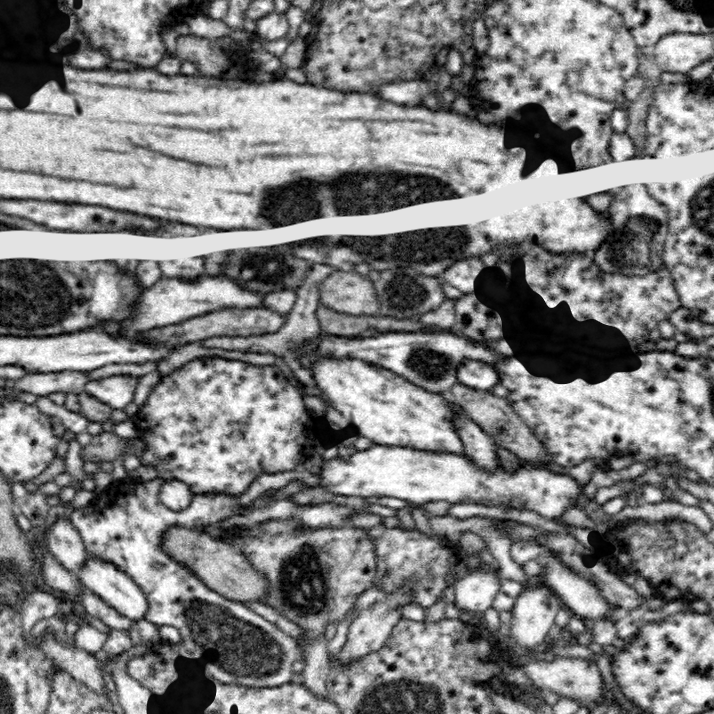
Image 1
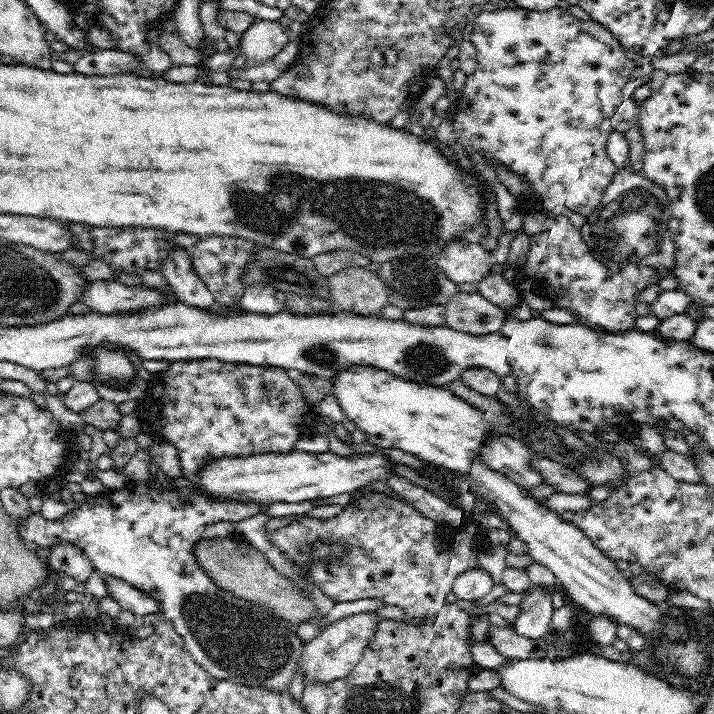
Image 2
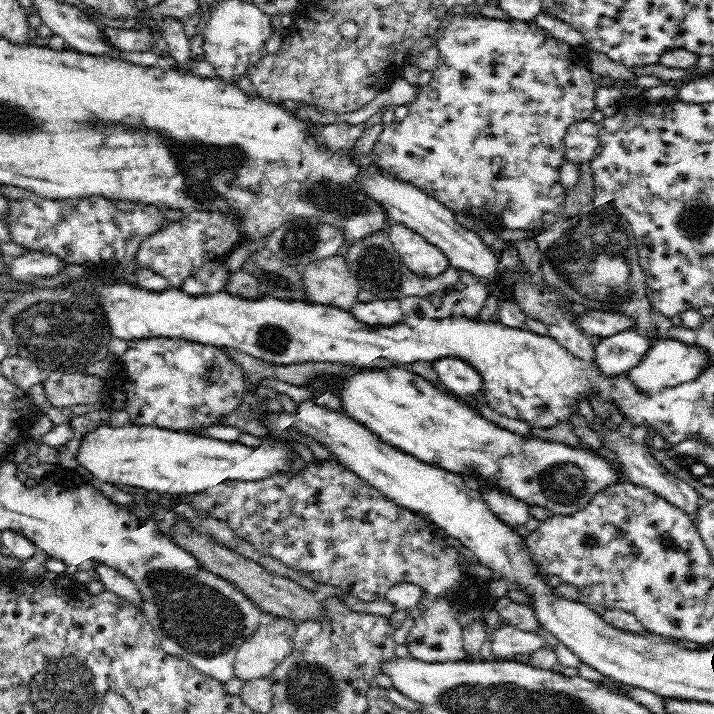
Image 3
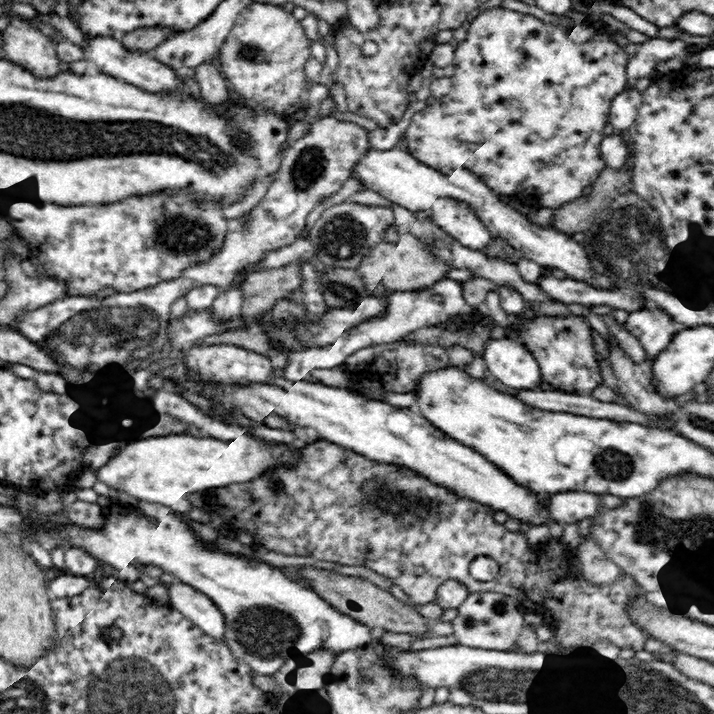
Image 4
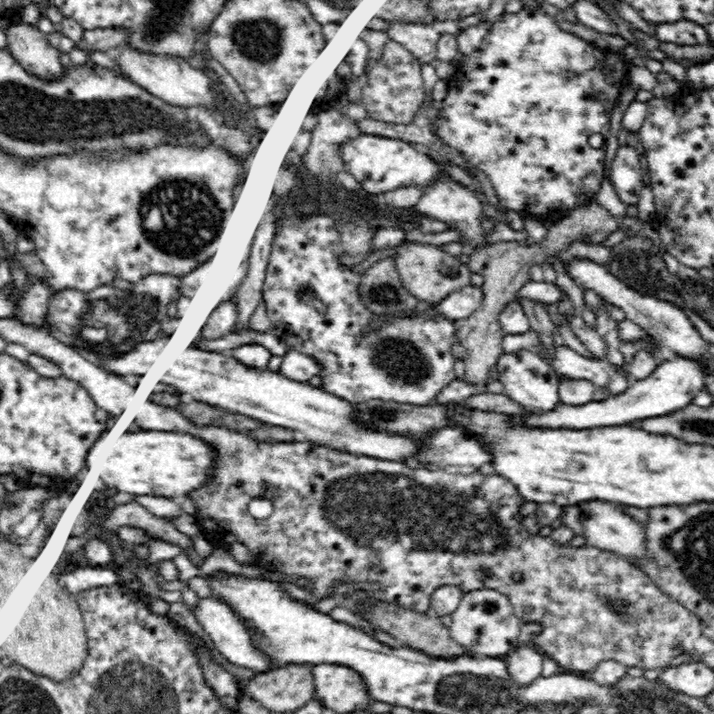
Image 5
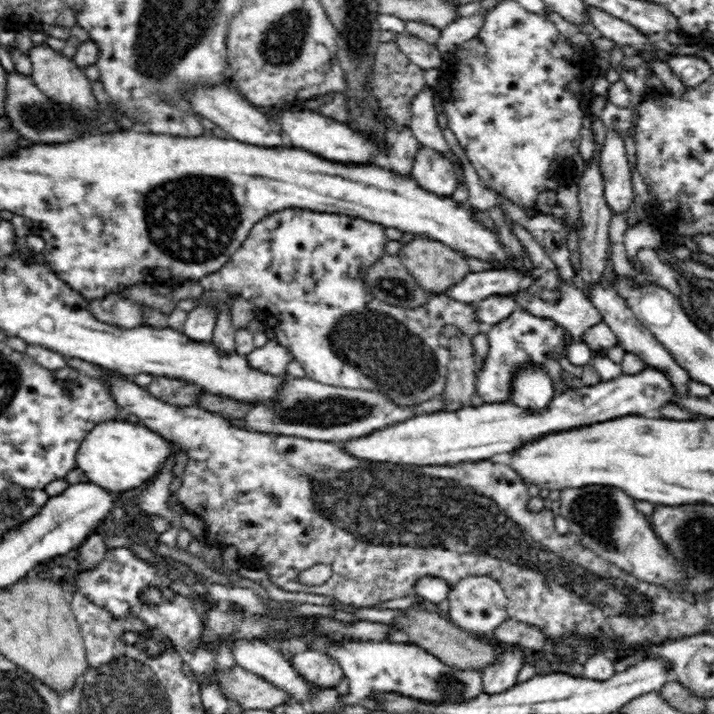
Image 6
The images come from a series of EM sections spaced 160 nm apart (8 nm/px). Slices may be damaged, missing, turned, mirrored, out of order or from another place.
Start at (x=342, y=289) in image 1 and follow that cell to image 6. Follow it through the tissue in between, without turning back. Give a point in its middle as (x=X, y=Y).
(x=436, y=267)

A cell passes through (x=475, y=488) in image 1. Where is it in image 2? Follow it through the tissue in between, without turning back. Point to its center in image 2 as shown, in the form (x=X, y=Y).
(x=298, y=477)

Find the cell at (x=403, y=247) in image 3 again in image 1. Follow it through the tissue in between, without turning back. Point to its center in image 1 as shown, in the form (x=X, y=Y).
(x=466, y=276)

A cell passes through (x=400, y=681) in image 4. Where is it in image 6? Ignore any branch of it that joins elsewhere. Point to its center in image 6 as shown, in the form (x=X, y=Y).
(x=323, y=671)

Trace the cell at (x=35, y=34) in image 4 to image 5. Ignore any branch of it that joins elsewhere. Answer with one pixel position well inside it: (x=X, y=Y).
(x=31, y=48)

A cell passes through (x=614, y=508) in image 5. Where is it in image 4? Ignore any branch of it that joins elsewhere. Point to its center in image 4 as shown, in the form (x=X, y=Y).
(x=570, y=507)

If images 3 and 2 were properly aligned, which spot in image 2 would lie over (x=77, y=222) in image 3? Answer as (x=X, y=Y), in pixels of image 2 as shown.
(x=118, y=244)

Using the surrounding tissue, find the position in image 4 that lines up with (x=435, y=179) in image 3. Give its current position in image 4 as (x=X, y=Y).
(x=481, y=161)

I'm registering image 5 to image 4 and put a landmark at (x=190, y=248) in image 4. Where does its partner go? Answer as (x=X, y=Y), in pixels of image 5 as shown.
(x=187, y=236)

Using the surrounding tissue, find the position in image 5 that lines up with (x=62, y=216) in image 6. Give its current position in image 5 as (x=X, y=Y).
(x=55, y=212)

